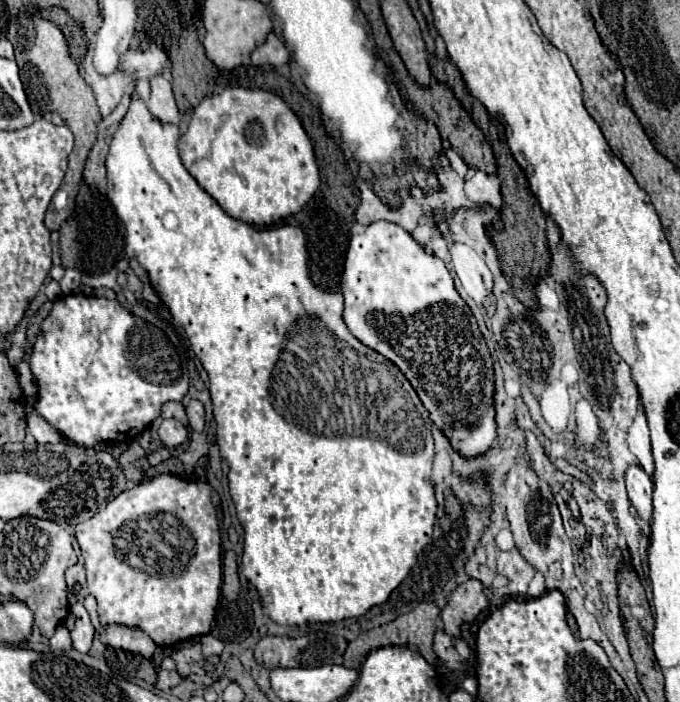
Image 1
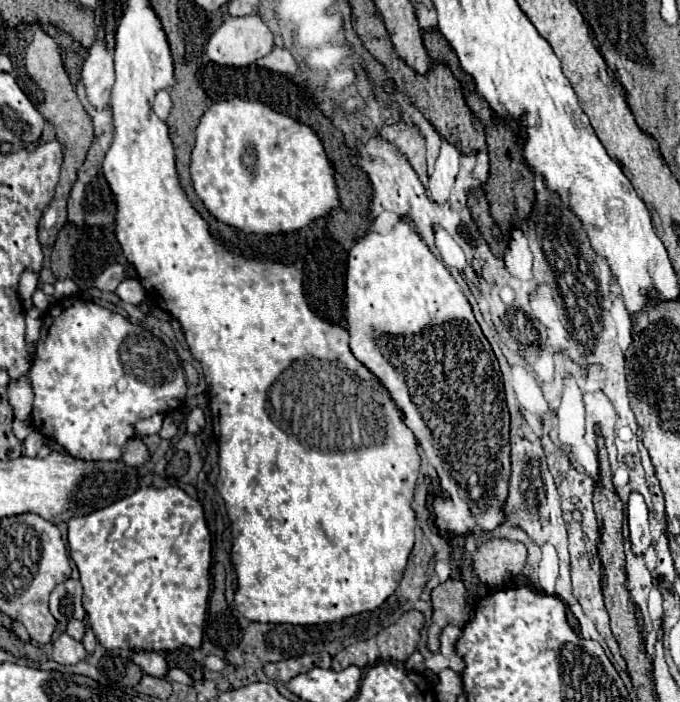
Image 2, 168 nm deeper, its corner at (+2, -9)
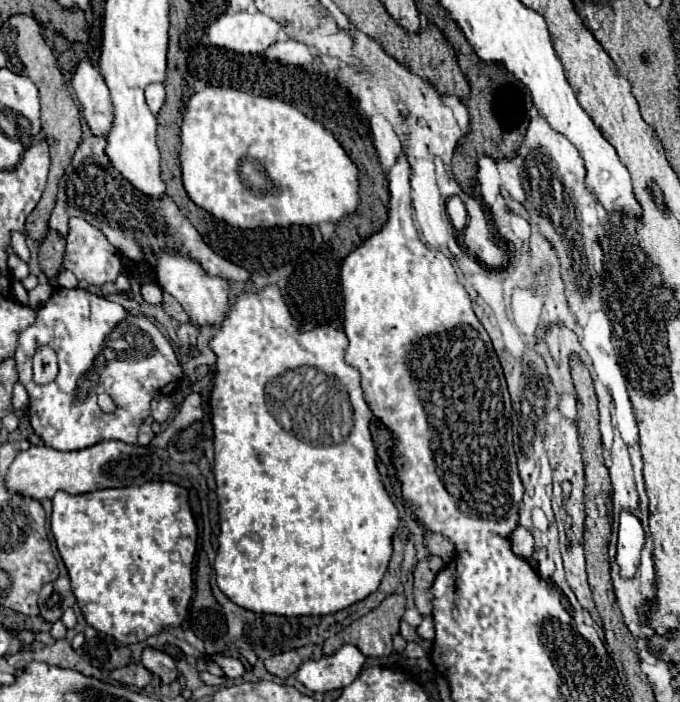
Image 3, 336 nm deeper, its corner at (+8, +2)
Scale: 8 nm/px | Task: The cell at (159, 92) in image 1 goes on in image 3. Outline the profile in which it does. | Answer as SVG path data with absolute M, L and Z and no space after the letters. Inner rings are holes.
M151 83L147 89L145 89L145 99L147 99L147 105L153 113L157 113L163 103L165 103L165 87L163 83Z

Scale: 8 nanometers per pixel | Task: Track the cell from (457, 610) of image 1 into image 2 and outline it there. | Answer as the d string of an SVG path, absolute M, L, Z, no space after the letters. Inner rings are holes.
M449 578L431 590L433 602L433 618L427 632L427 650L435 654L435 646L439 644L439 634L447 624L463 626L467 618L473 614L473 600L467 594L465 586L457 578Z

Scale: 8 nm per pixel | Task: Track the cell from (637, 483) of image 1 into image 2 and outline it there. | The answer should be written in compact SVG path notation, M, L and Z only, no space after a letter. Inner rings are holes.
M633 492L627 502L627 522L629 522L629 540L631 550L635 556L643 554L651 546L651 532L649 532L649 510L641 494Z

